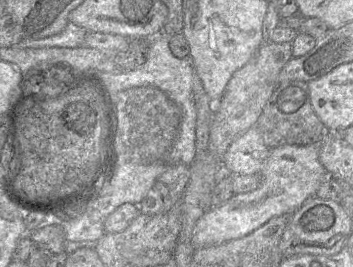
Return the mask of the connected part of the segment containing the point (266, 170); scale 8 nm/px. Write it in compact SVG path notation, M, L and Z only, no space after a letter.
M317 143L305 146L284 145L272 148L262 165L259 175L261 184L257 189L248 193L235 194L224 204L209 208L203 214L192 232L191 243L194 248L221 244L242 238L264 225L273 217L291 215L305 201L315 196L321 183L330 176L319 160L319 144Z

